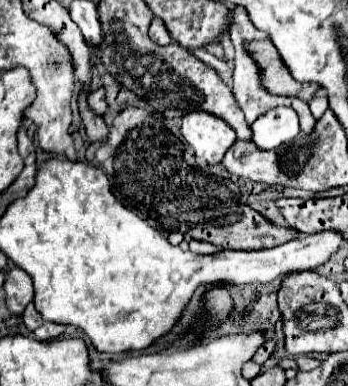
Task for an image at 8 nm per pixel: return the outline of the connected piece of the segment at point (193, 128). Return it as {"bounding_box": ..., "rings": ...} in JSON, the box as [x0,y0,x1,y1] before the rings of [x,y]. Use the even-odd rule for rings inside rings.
{"bounding_box":[181,110,237,164],"rings":[[[203,110],[183,116],[181,134],[195,150],[195,156],[205,158],[209,164],[219,164],[227,148],[237,140],[235,130],[225,120]]]}

